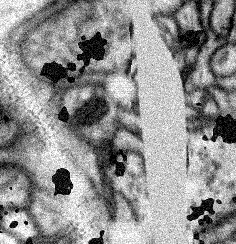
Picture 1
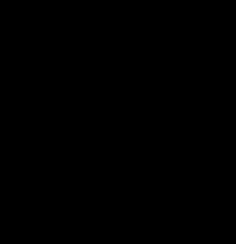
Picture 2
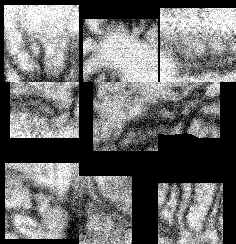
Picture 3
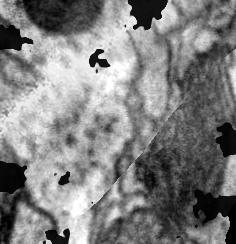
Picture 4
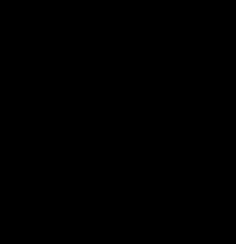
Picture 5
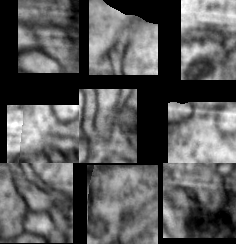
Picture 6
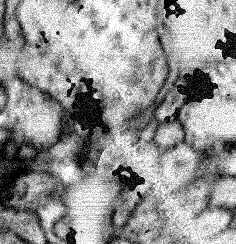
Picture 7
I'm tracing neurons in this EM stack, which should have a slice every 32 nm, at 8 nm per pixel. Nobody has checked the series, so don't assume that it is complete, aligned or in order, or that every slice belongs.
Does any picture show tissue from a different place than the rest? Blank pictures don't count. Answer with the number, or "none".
4

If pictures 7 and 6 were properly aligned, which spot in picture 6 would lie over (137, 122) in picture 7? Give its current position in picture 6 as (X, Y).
(65, 203)

